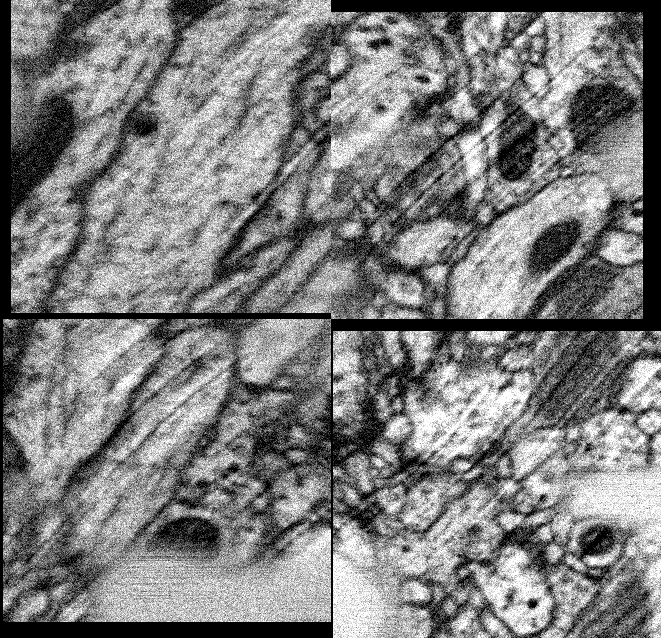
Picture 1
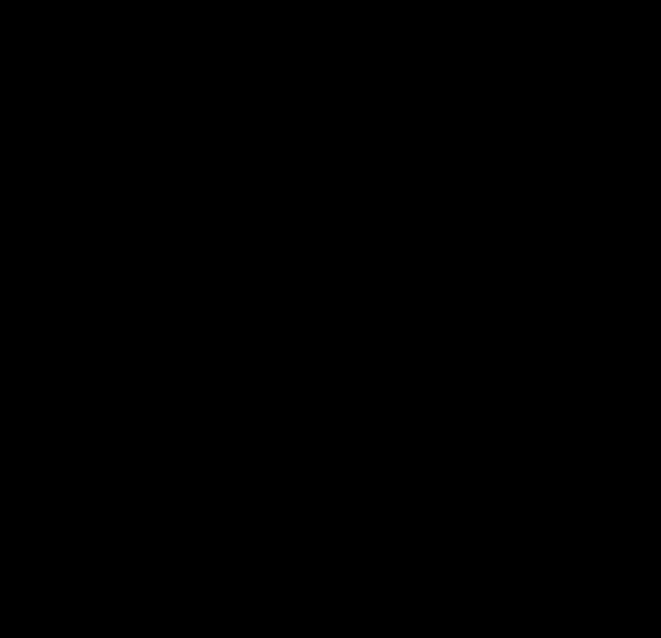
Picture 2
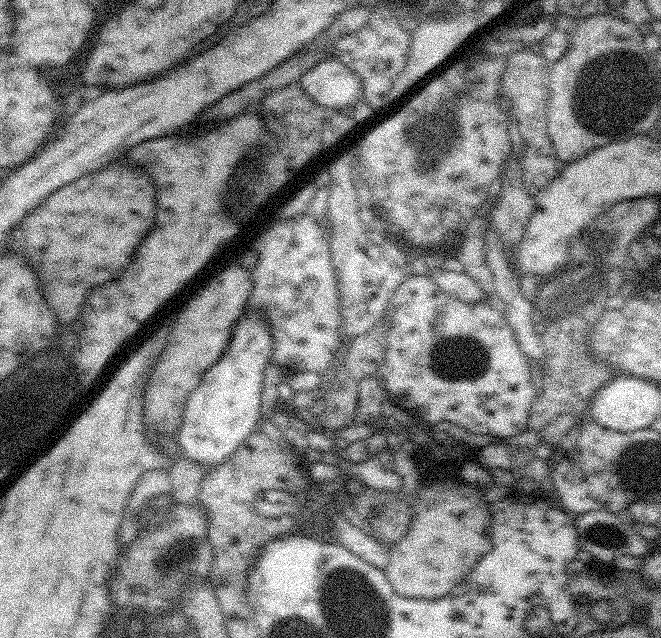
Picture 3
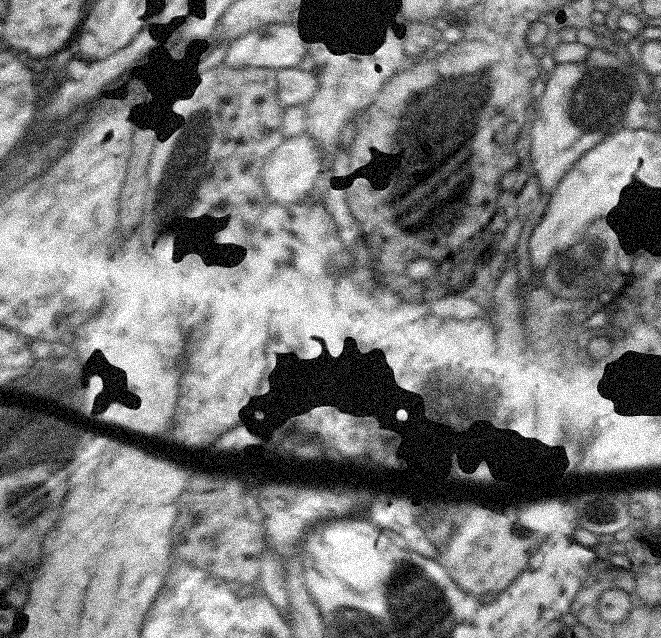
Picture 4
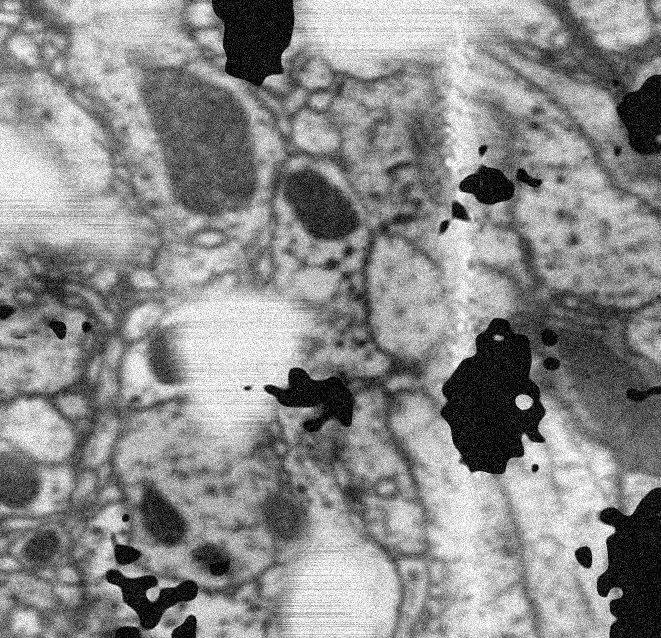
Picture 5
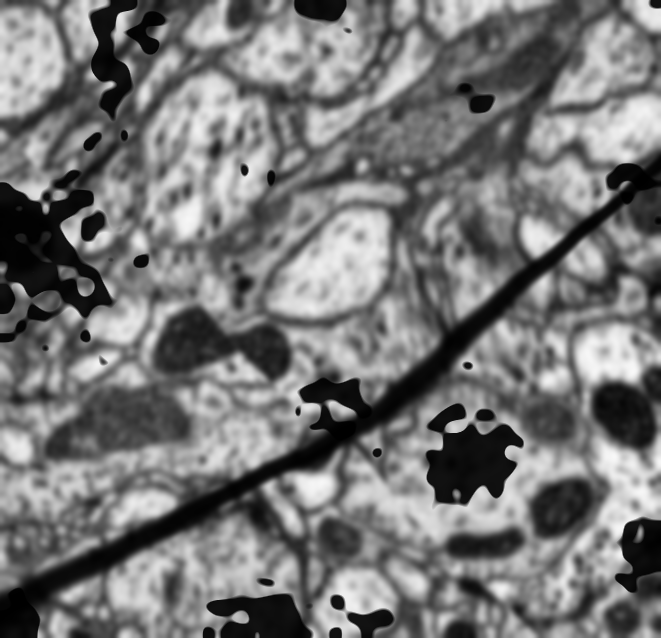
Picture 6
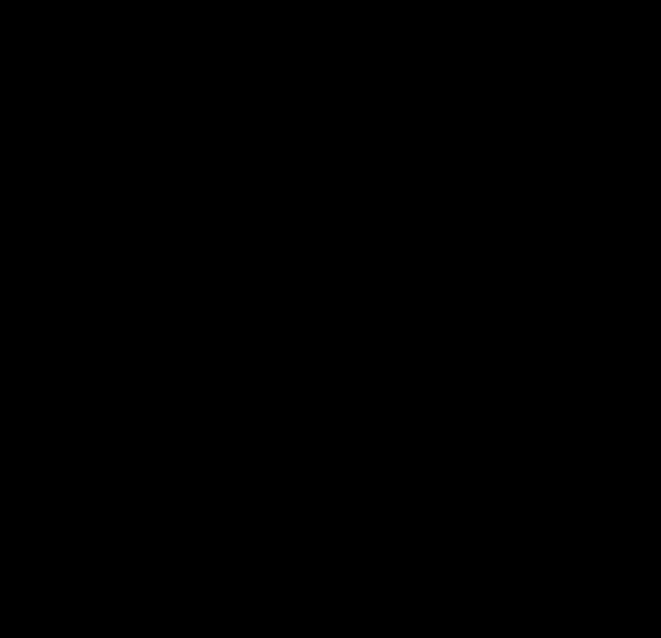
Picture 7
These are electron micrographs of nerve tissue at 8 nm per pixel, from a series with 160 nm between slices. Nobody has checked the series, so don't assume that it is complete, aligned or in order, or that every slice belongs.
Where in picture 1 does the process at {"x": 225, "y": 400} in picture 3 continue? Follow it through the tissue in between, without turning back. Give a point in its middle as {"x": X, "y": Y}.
{"x": 287, "y": 324}

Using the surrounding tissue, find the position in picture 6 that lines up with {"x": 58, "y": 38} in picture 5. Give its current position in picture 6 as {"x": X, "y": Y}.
{"x": 30, "y": 514}

